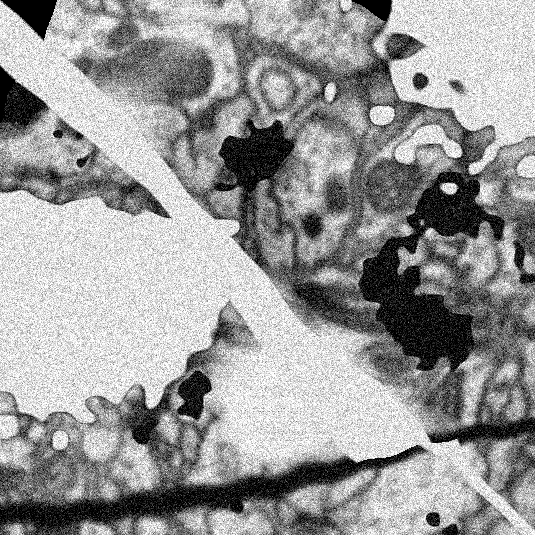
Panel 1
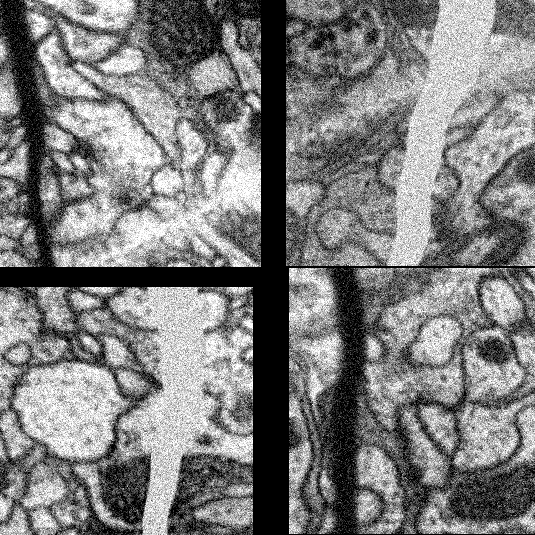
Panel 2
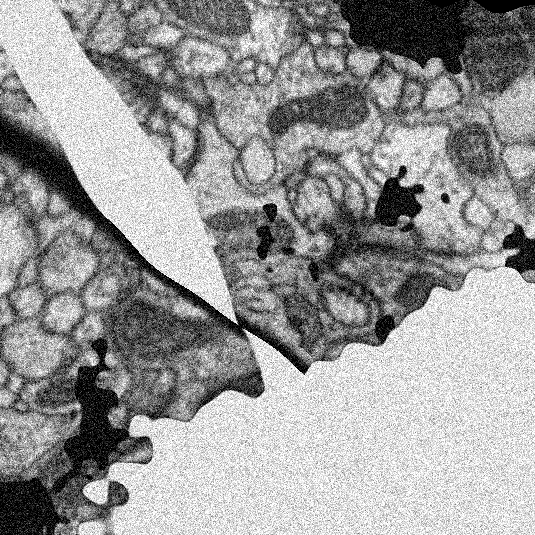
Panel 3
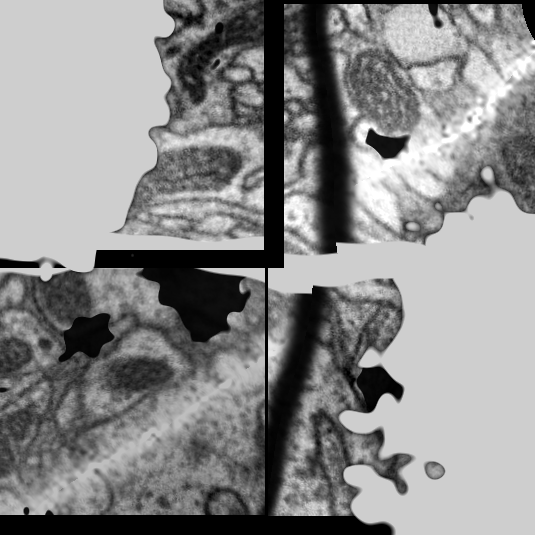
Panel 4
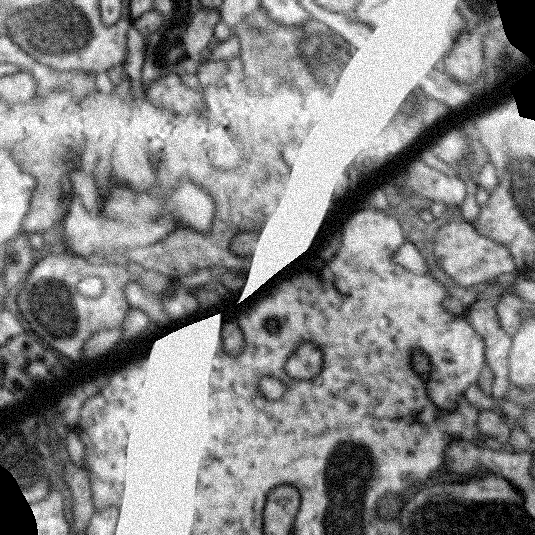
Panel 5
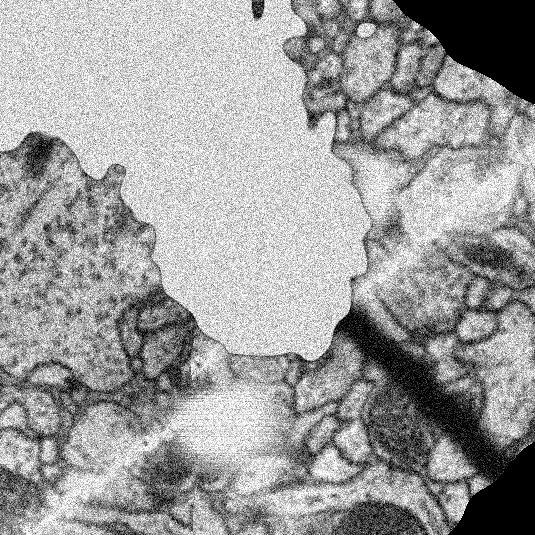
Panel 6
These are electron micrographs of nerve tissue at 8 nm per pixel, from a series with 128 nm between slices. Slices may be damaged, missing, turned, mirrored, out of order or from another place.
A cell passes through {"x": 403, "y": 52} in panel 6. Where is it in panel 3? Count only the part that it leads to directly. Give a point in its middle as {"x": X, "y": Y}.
{"x": 30, "y": 303}

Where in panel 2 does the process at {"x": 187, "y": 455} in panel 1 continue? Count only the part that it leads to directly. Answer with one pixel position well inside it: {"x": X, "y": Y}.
{"x": 73, "y": 186}

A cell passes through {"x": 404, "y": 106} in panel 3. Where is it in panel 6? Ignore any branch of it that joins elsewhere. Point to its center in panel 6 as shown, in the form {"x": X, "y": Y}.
{"x": 351, "y": 406}

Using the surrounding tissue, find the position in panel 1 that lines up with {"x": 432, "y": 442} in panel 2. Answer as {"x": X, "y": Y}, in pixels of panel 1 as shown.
{"x": 201, "y": 133}

